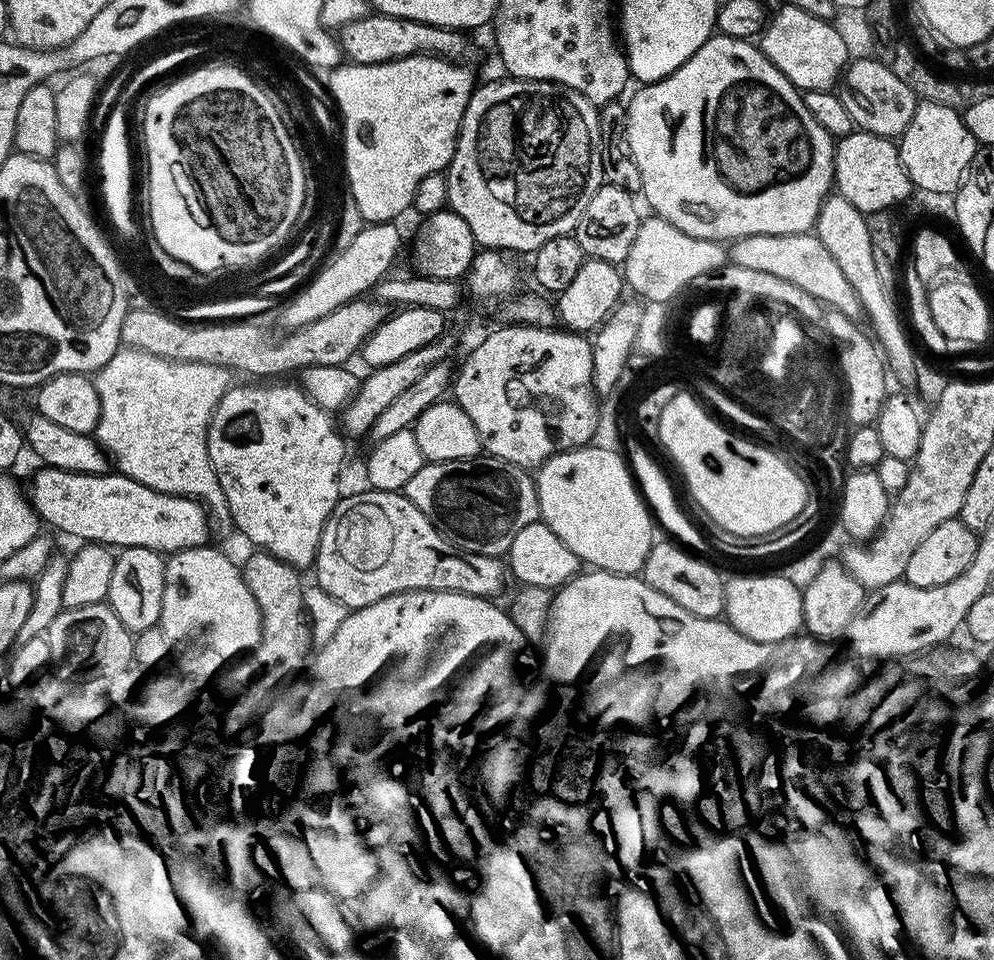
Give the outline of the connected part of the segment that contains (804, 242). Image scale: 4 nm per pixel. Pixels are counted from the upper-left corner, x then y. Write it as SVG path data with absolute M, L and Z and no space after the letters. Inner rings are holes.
M812 232L744 236L741 240L731 241L730 260L738 266L746 266L746 270L762 270L762 274L774 274L774 278L782 278L786 283L798 286L798 290L806 290L806 294L812 295L829 309L853 318L861 315L854 287L850 286L841 267L834 262L833 255Z

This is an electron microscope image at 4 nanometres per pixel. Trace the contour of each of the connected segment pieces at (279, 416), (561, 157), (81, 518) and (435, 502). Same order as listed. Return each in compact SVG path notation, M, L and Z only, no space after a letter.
M286 382L248 383L252 384L240 384L237 388L236 385L229 387L228 393L218 402L218 406L212 415L212 420L208 423L208 457L214 466L214 474L226 494L226 502L232 515L234 528L241 531L242 534L246 534L257 549L274 554L274 558L285 560L286 563L294 565L298 570L311 569L316 562L324 523L330 518L334 506L342 498L342 491L340 492L340 467L344 464L345 437L341 435L338 428L338 433L336 433L336 428L332 425L333 417L324 409L318 407L312 400L309 400L303 388L295 383L292 383L293 385L282 384Z
M503 79L492 80L489 84L482 85L481 88L479 85L473 91L470 102L466 106L460 123L460 136L456 140L456 149L446 169L448 208L456 212L467 223L470 235L481 249L503 250L508 254L513 254L512 252L531 254L538 246L542 246L542 242L550 242L550 238L575 233L578 218L582 218L582 210L586 210L590 198L594 198L594 194L604 183L602 150L600 149L600 113L597 105L591 104L585 96L564 88L561 84L552 84L549 80Z
M47 466L39 470L30 491L32 509L47 527L49 524L68 536L77 536L80 542L102 544L116 550L149 548L161 554L203 548L209 543L210 517L198 500L162 494L119 474L87 476Z
M487 454L474 460L451 460L450 462L433 460L423 464L418 474L414 474L410 482L406 482L402 491L404 497L414 502L414 506L418 506L418 510L422 510L422 514L430 518L432 525L438 528L457 550L503 557L507 553L510 542L514 542L518 530L540 520L536 481L524 472L527 471L523 467L510 466L508 461L497 460L495 456Z

